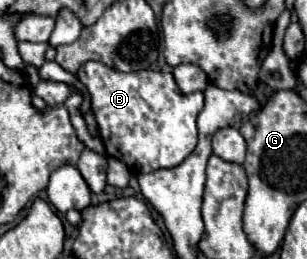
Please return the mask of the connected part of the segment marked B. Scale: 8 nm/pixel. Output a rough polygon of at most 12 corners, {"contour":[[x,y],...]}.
{"contour":[[87,62],[105,152],[135,174],[197,146],[203,92]]}

